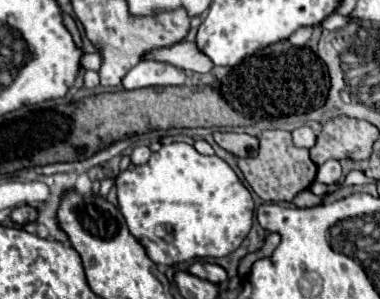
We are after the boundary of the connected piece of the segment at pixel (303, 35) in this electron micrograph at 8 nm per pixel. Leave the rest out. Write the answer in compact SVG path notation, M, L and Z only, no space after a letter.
M300 28L290 36L290 44L292 46L304 46L312 36L312 28Z

